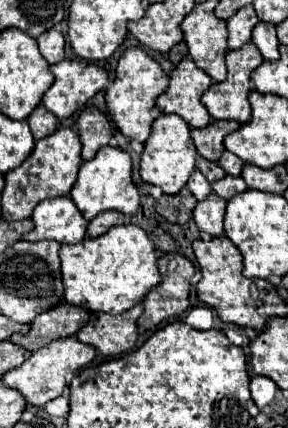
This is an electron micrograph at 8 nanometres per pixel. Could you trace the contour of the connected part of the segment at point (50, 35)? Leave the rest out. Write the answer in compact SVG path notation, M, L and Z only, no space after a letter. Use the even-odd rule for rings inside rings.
M47 29L45 33L41 33L37 37L37 43L39 43L39 51L47 59L47 63L59 63L65 57L65 53L63 53L65 39L63 39L61 31Z

